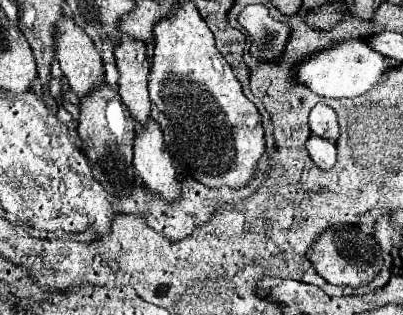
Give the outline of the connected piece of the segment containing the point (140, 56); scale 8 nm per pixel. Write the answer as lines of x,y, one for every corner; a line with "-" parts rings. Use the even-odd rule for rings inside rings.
123,35
121,43
115,49
115,61
119,69
119,97
127,105
131,117
147,125
151,119
151,99
147,91
147,49
141,41

